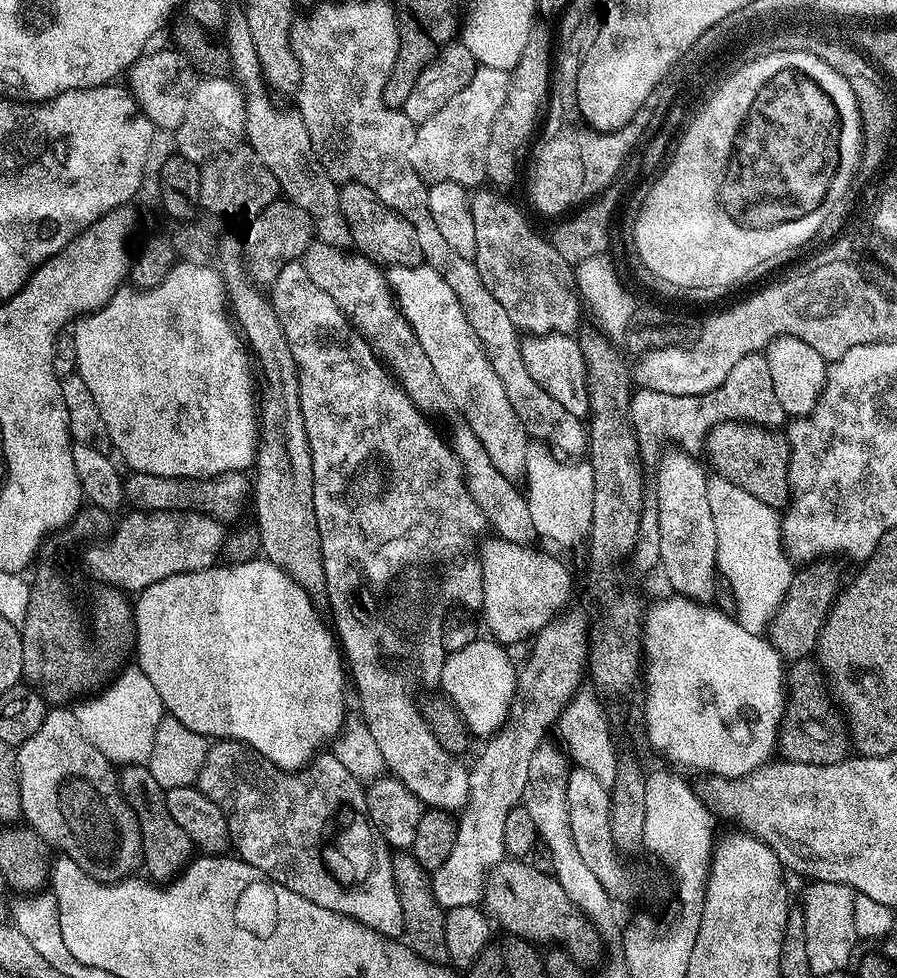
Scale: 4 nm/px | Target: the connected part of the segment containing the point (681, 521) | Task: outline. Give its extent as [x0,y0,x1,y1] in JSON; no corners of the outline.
[654,454,718,602]

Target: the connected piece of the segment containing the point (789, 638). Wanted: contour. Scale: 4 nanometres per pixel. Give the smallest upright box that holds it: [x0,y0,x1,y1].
[770,558,842,661]

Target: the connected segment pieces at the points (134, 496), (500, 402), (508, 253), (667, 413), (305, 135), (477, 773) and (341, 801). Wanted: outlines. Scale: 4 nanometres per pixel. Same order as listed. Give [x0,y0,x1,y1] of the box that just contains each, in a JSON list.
[[123,471,250,522],[386,262,530,481],[470,186,582,338],[630,352,786,454],[228,18,352,249],[430,618,588,910],[198,740,404,936]]

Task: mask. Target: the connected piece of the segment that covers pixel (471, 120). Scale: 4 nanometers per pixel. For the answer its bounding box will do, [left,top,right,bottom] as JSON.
[414,67,510,190]

